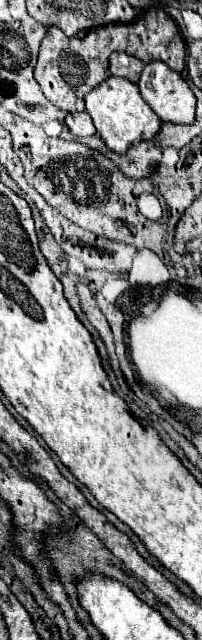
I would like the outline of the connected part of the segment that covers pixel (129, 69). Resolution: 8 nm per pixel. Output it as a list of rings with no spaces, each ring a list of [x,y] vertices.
[[[124,55],[124,57],[120,57],[120,59],[122,59],[124,65],[114,65],[114,57],[112,57],[108,73],[114,75],[114,77],[124,77],[124,79],[128,79],[130,83],[138,83],[140,73],[142,73],[142,69],[144,69],[144,63],[142,63],[140,59],[136,59],[136,57],[130,57],[130,55]]]

